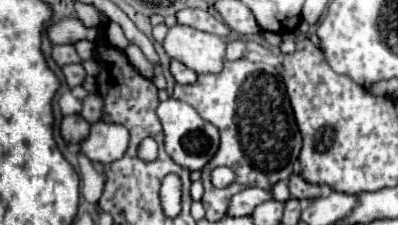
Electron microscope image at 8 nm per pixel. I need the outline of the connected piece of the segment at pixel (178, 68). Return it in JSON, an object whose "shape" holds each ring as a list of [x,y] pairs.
{"shape":[[[176,59],[170,61],[170,73],[176,79],[176,83],[194,83],[198,77],[194,71],[190,71],[184,63],[180,63]]]}

